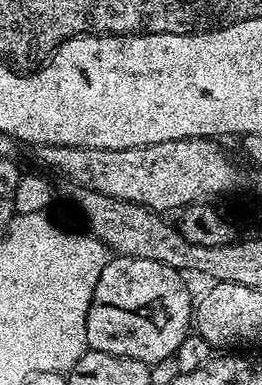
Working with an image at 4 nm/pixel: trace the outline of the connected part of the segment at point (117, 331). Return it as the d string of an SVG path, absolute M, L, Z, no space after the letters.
M112 257L101 272L101 280L97 280L97 288L89 304L88 347L97 352L109 352L113 356L129 356L148 364L175 357L177 348L181 348L181 340L187 338L193 326L193 298L191 302L191 294L183 278L180 271L172 266L157 264L157 260Z

